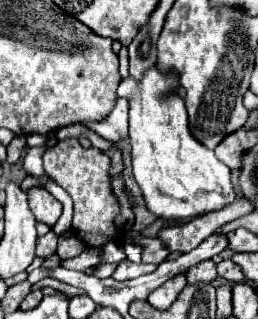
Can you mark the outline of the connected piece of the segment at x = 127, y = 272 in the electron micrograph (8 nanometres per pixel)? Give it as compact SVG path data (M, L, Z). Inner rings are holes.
M128 259L120 261L116 271L112 273L112 277L116 281L128 281L128 279L134 279L134 277L140 277L140 275L146 275L146 273L152 273L156 271L158 265L140 265L140 263L132 263Z

